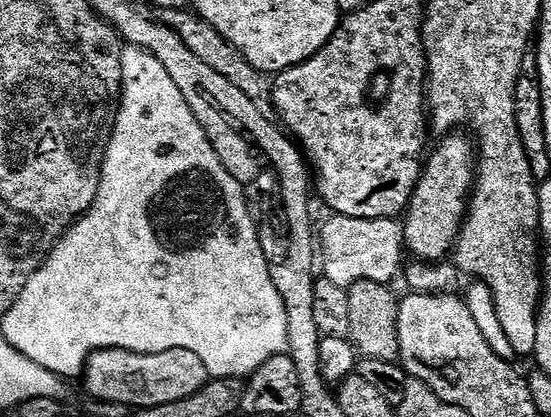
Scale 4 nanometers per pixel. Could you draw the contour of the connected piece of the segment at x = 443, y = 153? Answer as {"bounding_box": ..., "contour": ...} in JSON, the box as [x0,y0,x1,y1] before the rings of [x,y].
{"bounding_box":[401,130,477,262],"contour":[[[456,130],[440,140],[443,141],[435,149],[430,149],[431,156],[429,152],[426,157],[401,224],[406,251],[414,259],[424,262],[443,262],[454,253],[459,242],[459,231],[467,218],[471,193],[475,191],[477,145],[474,139]]]}

